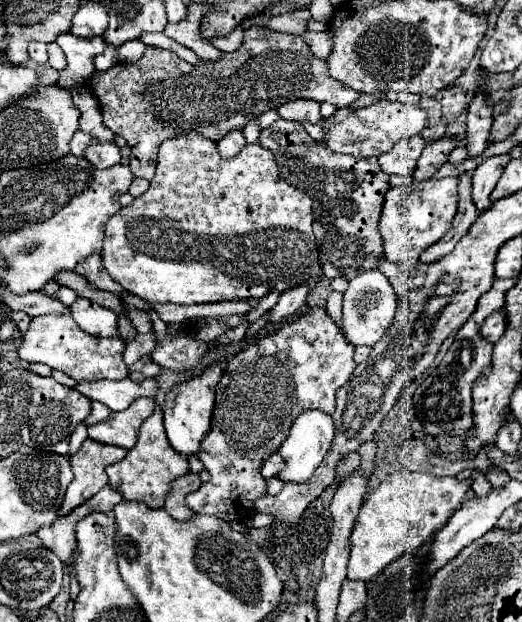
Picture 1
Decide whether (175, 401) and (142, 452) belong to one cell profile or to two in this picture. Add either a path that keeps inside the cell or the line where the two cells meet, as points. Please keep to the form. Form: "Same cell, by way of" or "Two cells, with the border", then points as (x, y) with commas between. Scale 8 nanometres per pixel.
Two cells, with the border (162, 407), (163, 423), (171, 447), (174, 447), (175, 451), (188, 457)

